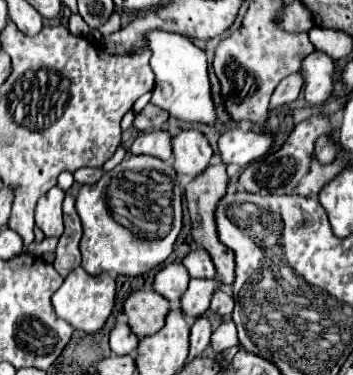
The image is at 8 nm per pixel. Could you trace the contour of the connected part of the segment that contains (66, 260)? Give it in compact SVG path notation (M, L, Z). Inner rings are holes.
M65 195L63 219L65 219L65 233L59 239L53 267L61 277L67 277L73 269L77 269L81 265L81 253L79 253L81 221L75 213L75 197L73 195Z

